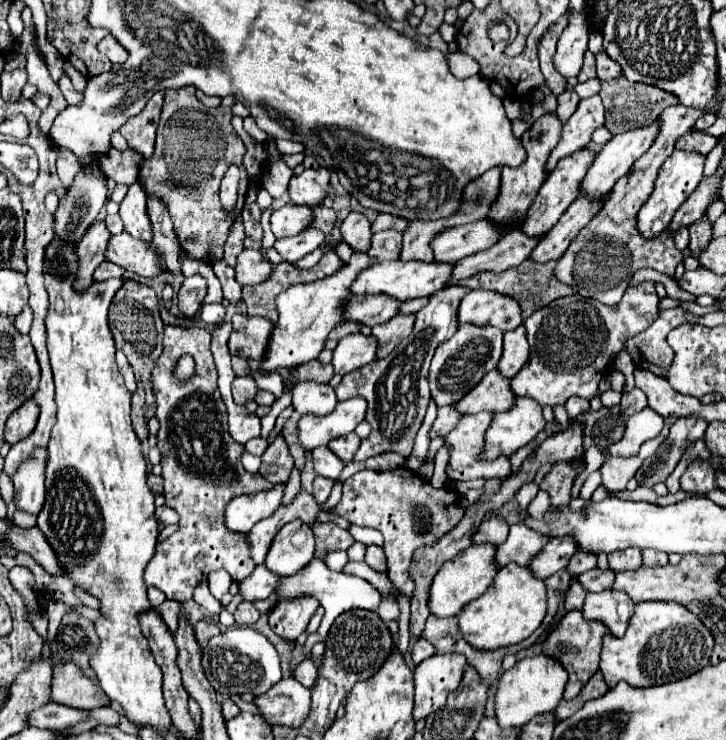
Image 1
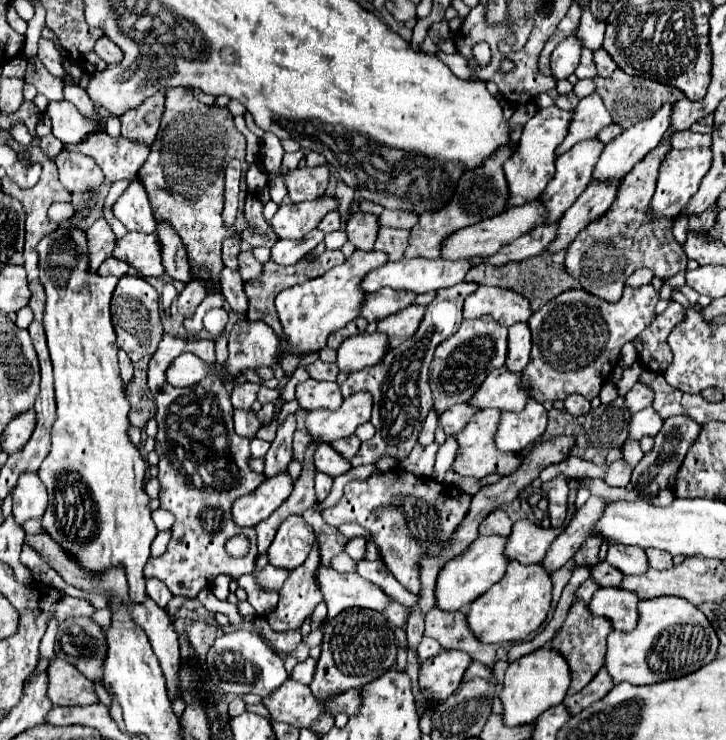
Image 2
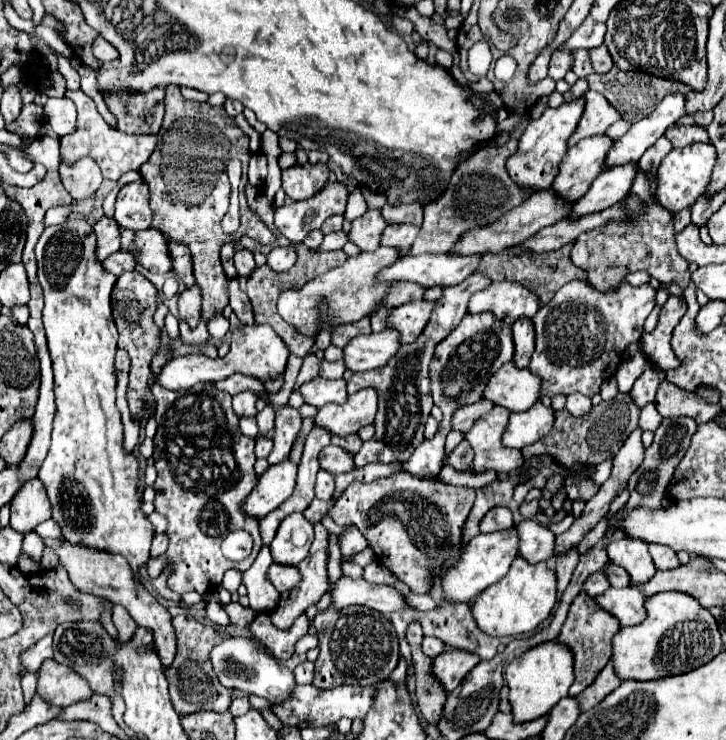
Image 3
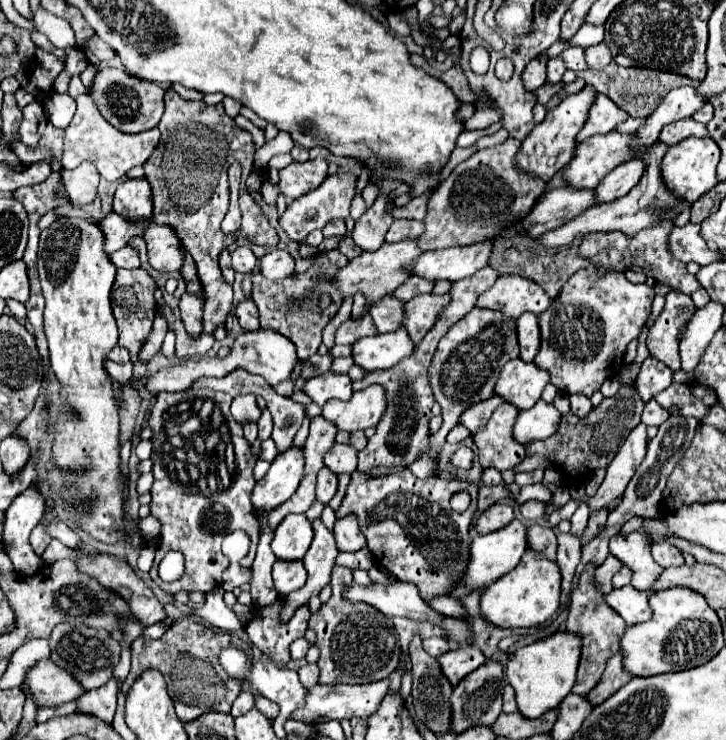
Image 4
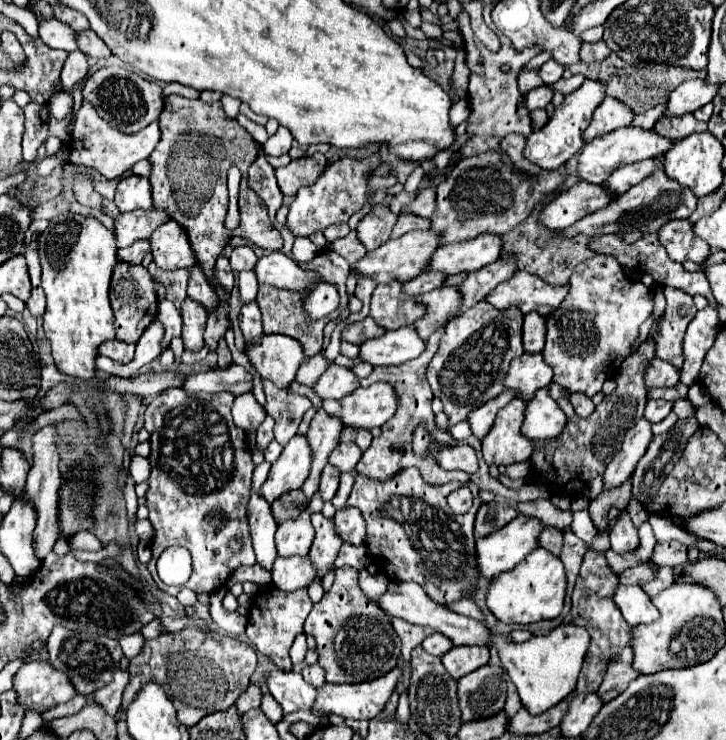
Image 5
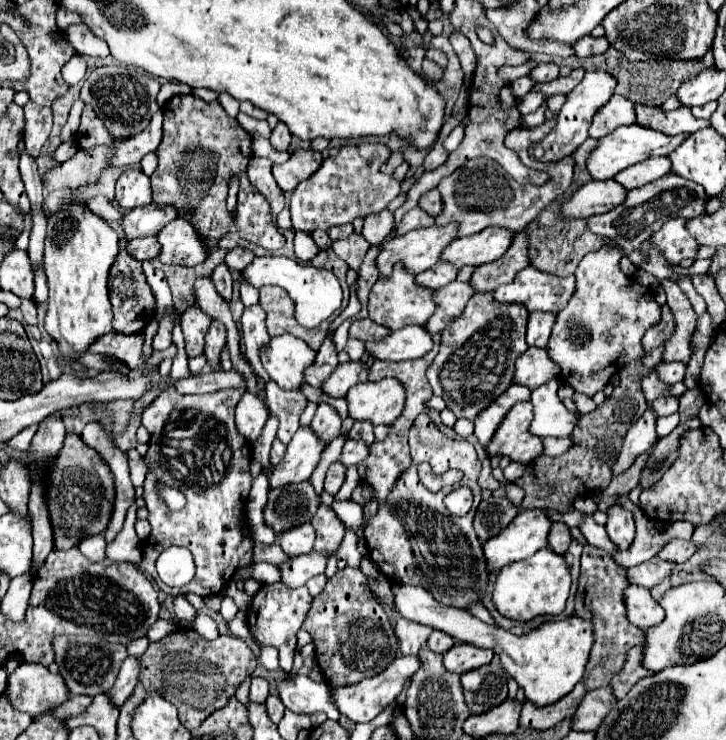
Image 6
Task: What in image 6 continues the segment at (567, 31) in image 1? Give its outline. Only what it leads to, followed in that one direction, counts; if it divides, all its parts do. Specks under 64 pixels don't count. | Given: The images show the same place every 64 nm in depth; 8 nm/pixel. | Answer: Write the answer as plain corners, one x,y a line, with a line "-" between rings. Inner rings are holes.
540,64
530,72
530,76
536,82
550,82
550,80
558,78
558,74
560,74
560,68
556,64

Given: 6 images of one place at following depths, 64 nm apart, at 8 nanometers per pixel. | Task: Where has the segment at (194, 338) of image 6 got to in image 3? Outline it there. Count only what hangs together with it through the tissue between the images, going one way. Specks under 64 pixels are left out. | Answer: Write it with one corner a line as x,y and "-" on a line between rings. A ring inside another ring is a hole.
194,284
194,286
186,288
178,298
180,318
184,318
194,328
200,320
200,308
202,308
202,292
200,292
198,284

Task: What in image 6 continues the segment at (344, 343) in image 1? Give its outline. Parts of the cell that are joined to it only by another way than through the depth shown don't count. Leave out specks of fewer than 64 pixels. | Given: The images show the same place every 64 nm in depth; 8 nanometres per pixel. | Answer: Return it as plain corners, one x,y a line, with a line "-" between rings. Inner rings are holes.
406,326
390,332
378,342
366,342
366,352
376,360
402,362
422,358
432,348
432,336
426,334
424,326

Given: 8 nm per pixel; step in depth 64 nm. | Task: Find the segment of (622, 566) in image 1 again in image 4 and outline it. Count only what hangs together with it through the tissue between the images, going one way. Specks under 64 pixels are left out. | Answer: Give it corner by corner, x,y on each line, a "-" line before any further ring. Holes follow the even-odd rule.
642,532
614,536
610,540
610,554
614,554
624,566
634,572
632,586
638,590
650,592
650,582
654,582
654,578
662,574
662,568
650,554
650,540

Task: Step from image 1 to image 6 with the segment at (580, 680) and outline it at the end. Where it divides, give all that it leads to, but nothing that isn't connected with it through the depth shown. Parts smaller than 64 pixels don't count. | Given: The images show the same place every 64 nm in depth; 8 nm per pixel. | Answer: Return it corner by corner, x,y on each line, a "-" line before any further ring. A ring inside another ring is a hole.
586,544
582,552
582,566
580,566
580,580
578,580
580,600
576,600
574,616
582,620
590,620
594,626
594,646
582,678
588,692
608,686
610,678
614,676
614,670
618,670
618,666
622,666
622,662
626,660
626,650
642,644
642,630
630,626
624,612
626,606
622,606
622,590
626,586
628,586
626,570
622,570
608,552

